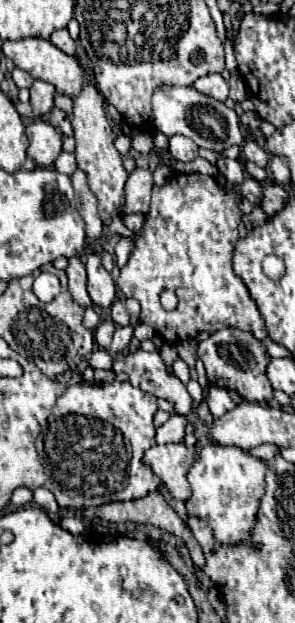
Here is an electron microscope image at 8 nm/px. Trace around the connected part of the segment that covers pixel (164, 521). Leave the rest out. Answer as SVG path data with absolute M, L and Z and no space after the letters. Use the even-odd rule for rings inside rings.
M151 492L145 498L129 502L111 502L97 508L97 516L105 522L143 522L163 528L185 540L194 565L204 566L205 557L202 548L187 528L187 524L177 516L177 512L165 502L161 492Z

